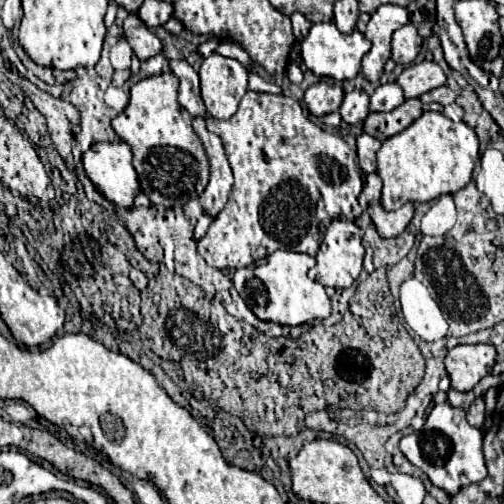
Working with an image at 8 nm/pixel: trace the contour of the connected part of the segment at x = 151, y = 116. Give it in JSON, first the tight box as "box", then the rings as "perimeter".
{"box":[111,72,209,204],"perimeter":[[[173,72],[143,78],[131,86],[129,106],[111,122],[117,136],[133,150],[141,192],[157,204],[163,204],[165,196],[197,198],[209,182],[209,160],[199,136],[191,128],[191,114],[177,102],[177,86],[179,80],[175,80]]]}

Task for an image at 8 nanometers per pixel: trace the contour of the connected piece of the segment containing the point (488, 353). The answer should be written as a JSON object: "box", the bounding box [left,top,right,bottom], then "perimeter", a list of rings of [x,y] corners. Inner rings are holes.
{"box":[445,344,497,392],"perimeter":[[[467,344],[455,346],[445,358],[445,368],[451,378],[451,388],[469,392],[477,382],[491,374],[497,362],[497,350],[493,344]]]}

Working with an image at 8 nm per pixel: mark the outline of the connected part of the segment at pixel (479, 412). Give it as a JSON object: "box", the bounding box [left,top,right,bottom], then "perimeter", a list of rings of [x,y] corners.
{"box":[467,396,485,428],"perimeter":[[[483,396],[475,398],[475,402],[473,402],[471,408],[467,410],[467,420],[469,420],[471,426],[481,428],[483,420],[485,420],[485,398],[483,398]]]}

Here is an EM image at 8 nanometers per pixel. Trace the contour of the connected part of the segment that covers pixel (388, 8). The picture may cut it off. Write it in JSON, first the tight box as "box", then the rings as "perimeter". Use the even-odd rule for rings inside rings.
{"box":[361,4,409,82],"perimeter":[[[385,4],[371,16],[365,36],[367,40],[371,40],[373,48],[363,58],[361,64],[361,72],[369,82],[377,82],[379,76],[383,74],[385,62],[391,58],[391,36],[407,22],[409,12],[399,4]]]}

